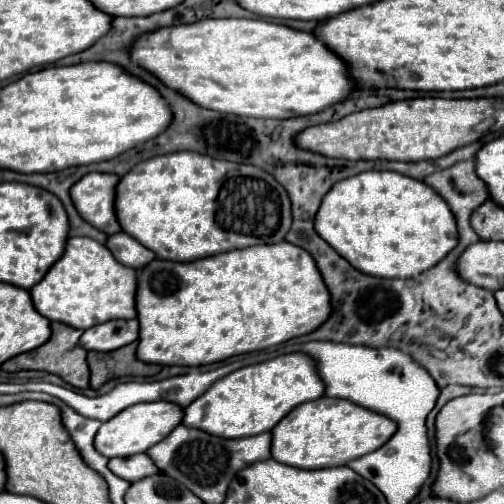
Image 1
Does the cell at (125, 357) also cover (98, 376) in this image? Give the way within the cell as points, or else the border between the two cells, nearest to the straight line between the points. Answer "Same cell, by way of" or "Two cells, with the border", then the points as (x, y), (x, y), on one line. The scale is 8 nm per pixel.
Same cell, by way of (113, 369)

